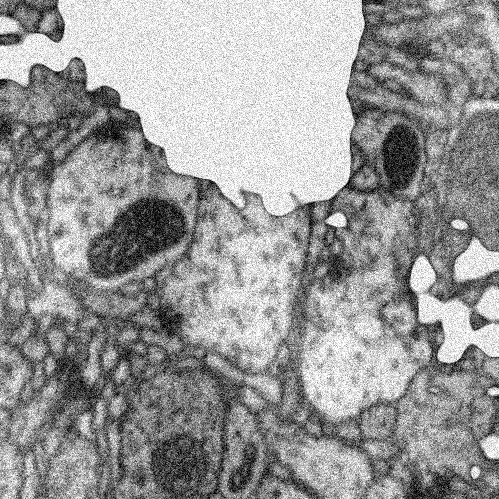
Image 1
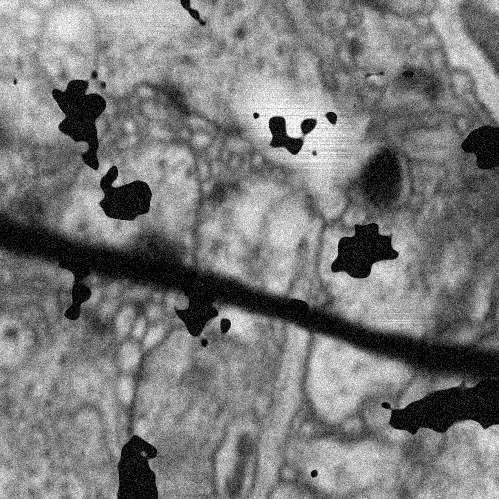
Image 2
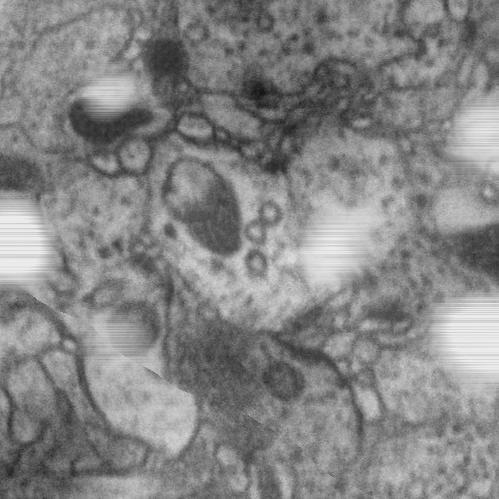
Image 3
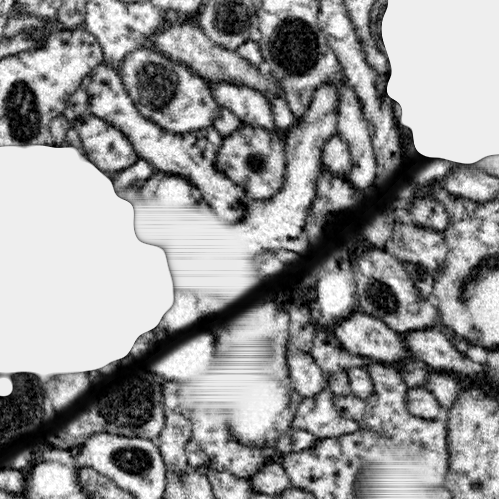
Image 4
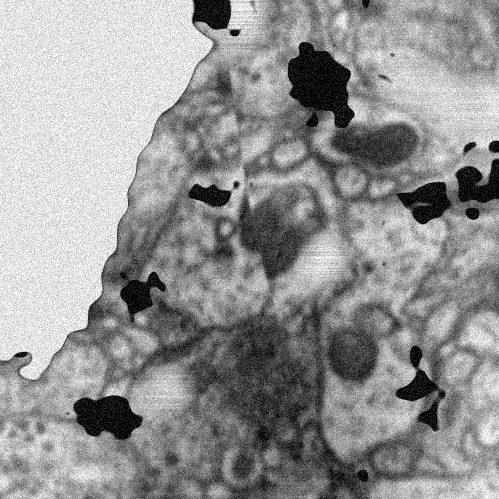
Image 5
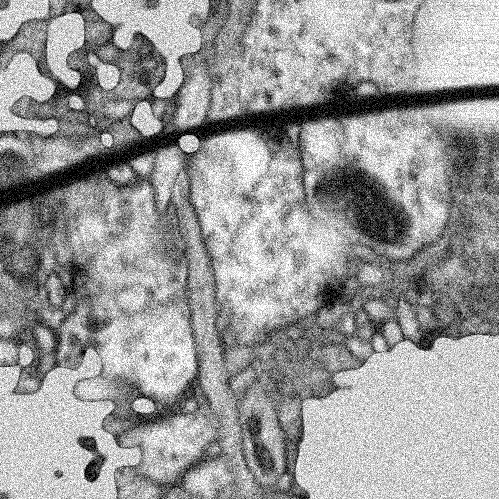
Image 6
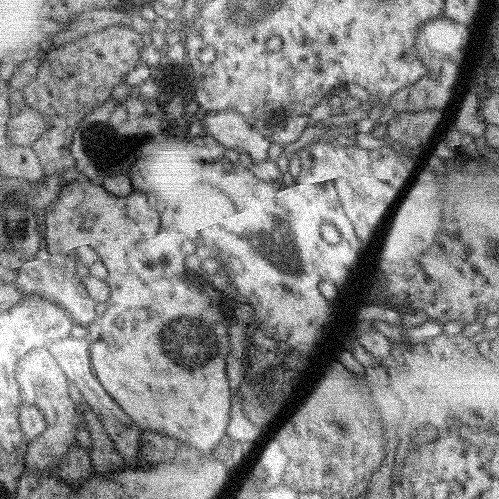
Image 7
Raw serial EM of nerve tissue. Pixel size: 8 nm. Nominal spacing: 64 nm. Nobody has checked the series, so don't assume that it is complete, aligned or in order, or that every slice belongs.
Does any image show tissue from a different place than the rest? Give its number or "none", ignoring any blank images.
4

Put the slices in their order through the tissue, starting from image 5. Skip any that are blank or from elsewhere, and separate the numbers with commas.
5, 3, 7, 2, 6, 1

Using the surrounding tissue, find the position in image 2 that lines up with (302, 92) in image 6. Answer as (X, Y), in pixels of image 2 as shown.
(209, 94)

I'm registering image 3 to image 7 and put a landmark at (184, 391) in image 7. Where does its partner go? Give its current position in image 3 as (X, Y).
(159, 395)

